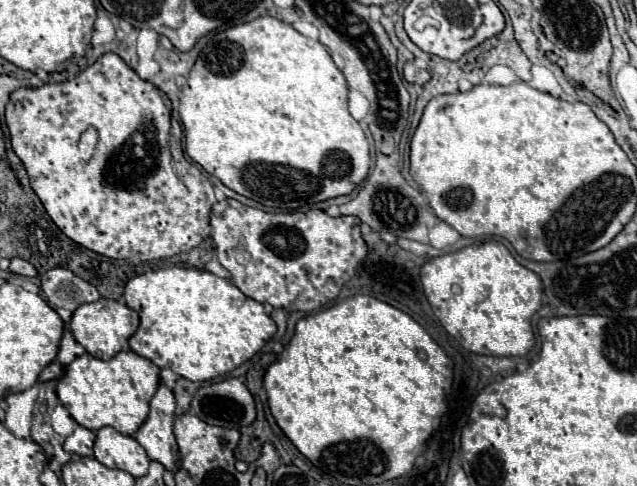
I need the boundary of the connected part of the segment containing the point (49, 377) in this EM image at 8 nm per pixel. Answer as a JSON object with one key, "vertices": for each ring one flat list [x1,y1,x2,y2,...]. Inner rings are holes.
{"vertices":[[53,361,51,365,47,365,43,369,43,373,39,375,39,383,45,383,45,381,53,381,53,379,61,379,63,375,63,365,59,361]]}

